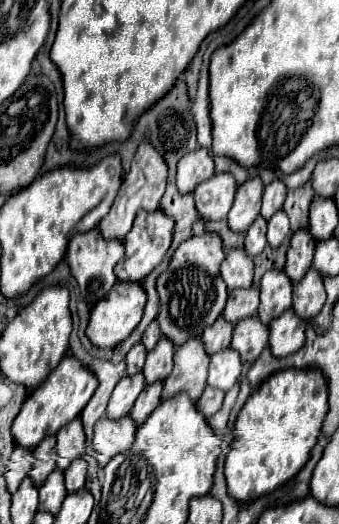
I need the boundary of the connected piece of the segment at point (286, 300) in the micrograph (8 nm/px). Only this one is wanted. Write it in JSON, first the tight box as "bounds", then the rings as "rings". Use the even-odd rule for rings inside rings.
{"bounds":[259,271,293,325],"rings":[[[267,271],[261,279],[261,305],[259,305],[259,319],[269,325],[275,317],[291,307],[291,291],[293,283],[285,275],[285,271]]]}

